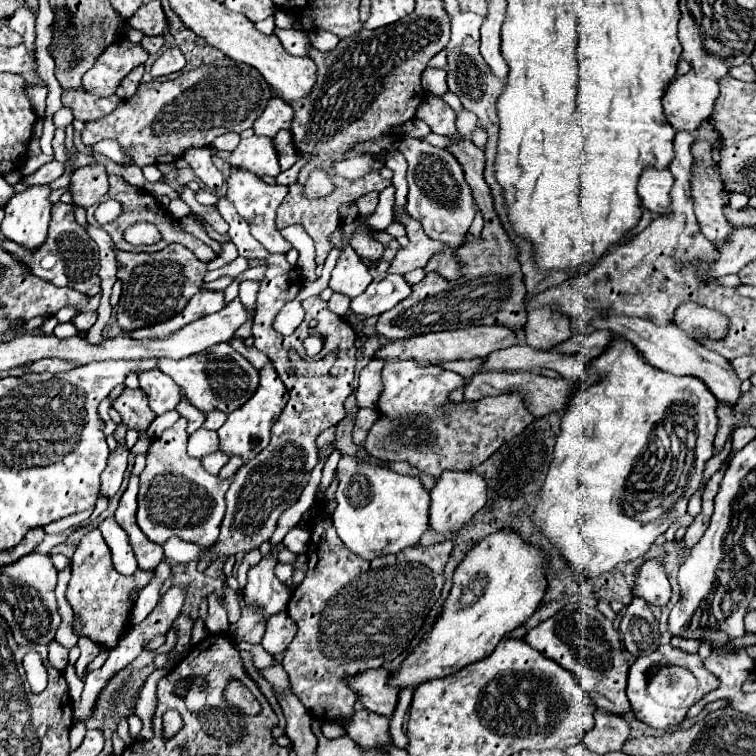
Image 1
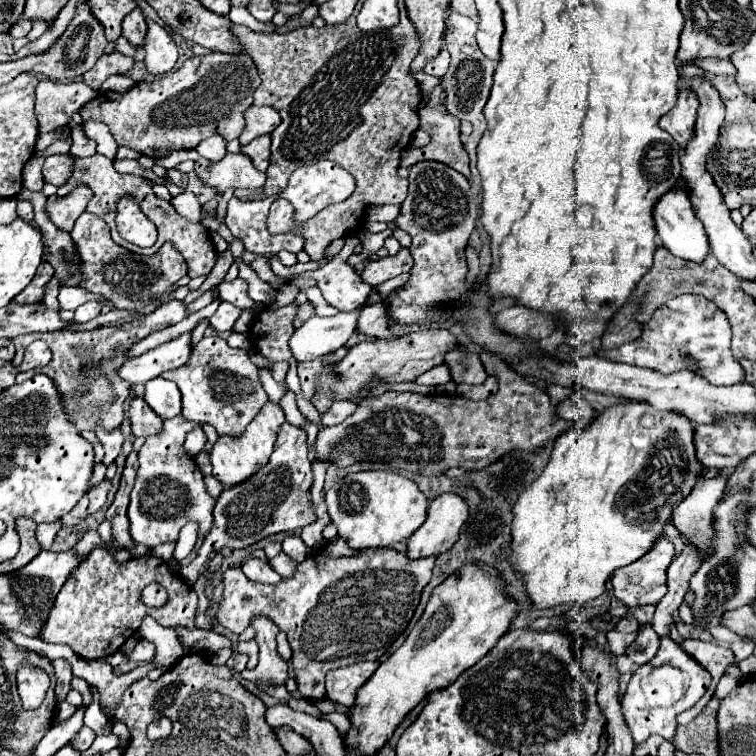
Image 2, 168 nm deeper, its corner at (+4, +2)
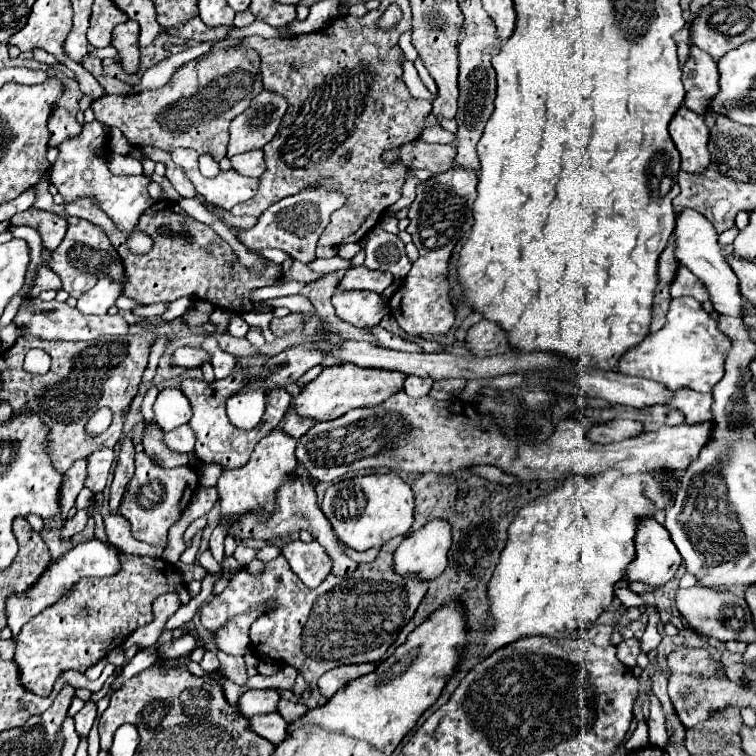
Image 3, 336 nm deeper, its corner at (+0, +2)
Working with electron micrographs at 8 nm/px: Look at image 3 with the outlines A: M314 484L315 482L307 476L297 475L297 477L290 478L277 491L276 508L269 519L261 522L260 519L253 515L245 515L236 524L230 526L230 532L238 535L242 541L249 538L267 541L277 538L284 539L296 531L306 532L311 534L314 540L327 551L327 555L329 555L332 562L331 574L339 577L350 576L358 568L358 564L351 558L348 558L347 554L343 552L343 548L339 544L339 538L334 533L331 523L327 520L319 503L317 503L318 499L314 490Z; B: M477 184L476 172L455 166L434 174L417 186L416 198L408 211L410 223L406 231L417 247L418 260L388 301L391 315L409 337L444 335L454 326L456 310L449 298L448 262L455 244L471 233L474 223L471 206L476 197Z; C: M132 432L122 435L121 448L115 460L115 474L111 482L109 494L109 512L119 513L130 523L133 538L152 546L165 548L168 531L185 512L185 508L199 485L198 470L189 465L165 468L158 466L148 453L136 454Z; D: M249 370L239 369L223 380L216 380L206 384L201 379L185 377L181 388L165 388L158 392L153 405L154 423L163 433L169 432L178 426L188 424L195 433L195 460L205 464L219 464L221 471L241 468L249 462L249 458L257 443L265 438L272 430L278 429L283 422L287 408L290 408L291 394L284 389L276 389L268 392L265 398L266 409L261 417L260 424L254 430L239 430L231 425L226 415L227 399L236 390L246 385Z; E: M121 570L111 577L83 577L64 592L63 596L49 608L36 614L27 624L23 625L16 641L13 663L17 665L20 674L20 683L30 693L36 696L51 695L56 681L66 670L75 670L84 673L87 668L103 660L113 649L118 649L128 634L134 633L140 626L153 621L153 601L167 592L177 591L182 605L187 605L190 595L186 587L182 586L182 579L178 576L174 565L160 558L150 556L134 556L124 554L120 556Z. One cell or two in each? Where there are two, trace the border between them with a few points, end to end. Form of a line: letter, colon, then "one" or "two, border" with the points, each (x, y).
A: one
B: one
C: two, border (136, 454), (134, 456), (134, 471), (124, 487), (118, 504), (118, 512)
D: two, border (180, 388), (191, 407), (191, 417), (188, 423)
E: one

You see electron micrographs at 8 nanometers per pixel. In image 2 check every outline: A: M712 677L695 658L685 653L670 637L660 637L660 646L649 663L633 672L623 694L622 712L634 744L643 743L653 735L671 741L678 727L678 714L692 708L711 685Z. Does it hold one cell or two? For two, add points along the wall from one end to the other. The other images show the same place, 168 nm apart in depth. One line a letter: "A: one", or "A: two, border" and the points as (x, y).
A: one

